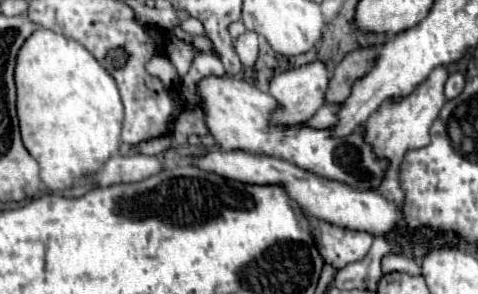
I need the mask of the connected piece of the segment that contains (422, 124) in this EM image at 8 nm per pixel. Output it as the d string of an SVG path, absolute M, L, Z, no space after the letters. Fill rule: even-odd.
M446 67L434 69L428 75L428 81L424 81L424 85L418 85L414 93L404 97L404 101L384 103L364 125L364 141L372 147L374 155L378 159L384 159L386 165L388 165L386 171L384 171L380 187L376 187L374 191L380 193L382 197L386 197L388 201L392 201L398 207L402 207L404 199L406 199L406 191L402 189L402 183L400 183L400 163L402 163L402 159L408 151L426 147L430 143L428 131L430 131L434 119L438 117L442 105L446 103L446 97L444 97L446 79L448 79Z

